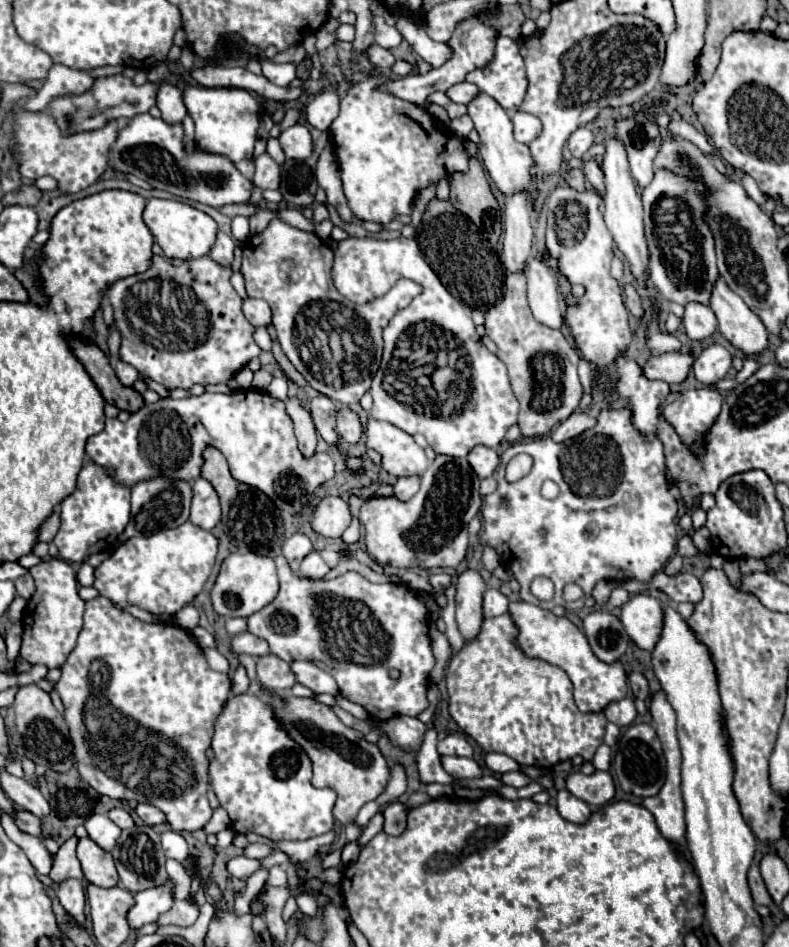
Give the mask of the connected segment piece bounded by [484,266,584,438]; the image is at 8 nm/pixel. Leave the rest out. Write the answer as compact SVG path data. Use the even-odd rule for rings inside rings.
M526 266L522 272L508 274L504 298L500 300L500 304L494 304L486 312L484 326L486 326L486 336L498 348L496 356L508 366L510 384L512 384L514 396L520 402L518 426L522 436L534 438L534 436L548 434L558 422L566 420L566 416L570 416L578 408L584 396L584 390L576 372L580 356L568 344L568 340L560 330L542 328L542 324L534 320L526 300Z

